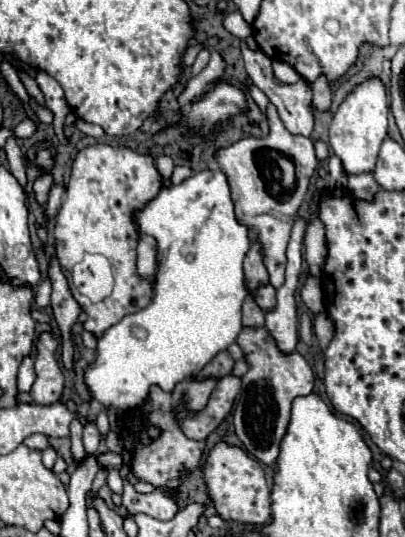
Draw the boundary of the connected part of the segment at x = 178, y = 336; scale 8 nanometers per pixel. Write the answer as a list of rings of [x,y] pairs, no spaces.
[[[200,171],[174,187],[162,187],[160,193],[134,213],[140,233],[148,233],[158,243],[158,271],[154,277],[154,295],[150,305],[126,315],[106,329],[98,339],[98,361],[86,369],[90,395],[100,405],[118,409],[138,409],[148,401],[152,385],[170,393],[176,383],[194,377],[220,351],[226,351],[242,331],[242,303],[248,287],[242,273],[242,261],[250,249],[248,229],[236,221],[230,187],[222,171]]]

